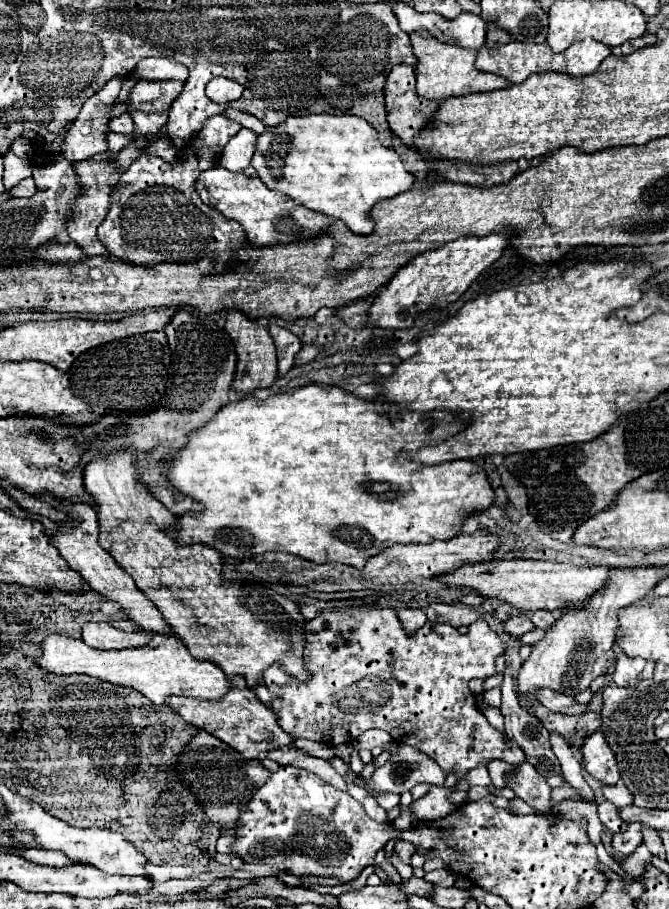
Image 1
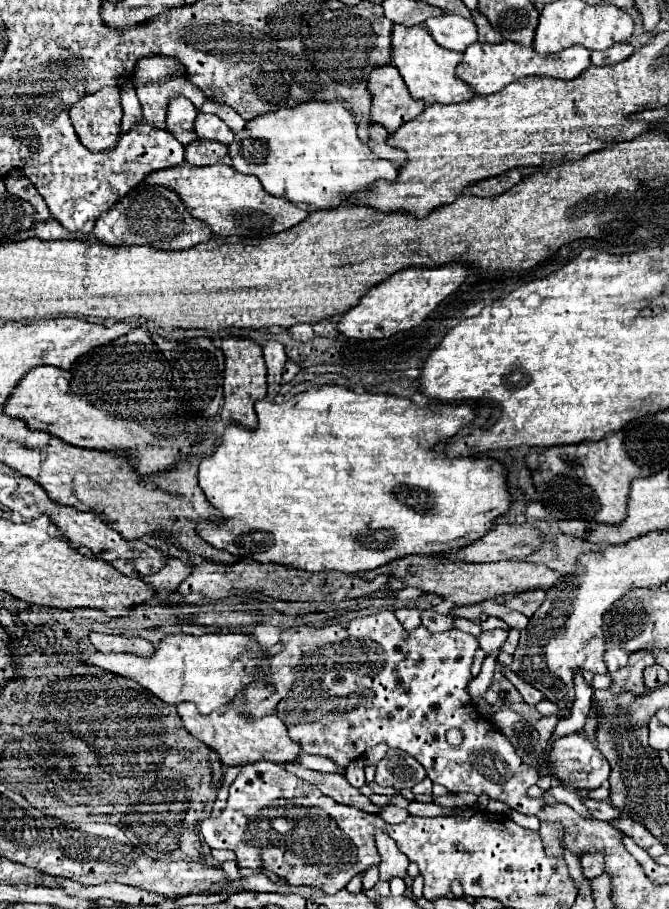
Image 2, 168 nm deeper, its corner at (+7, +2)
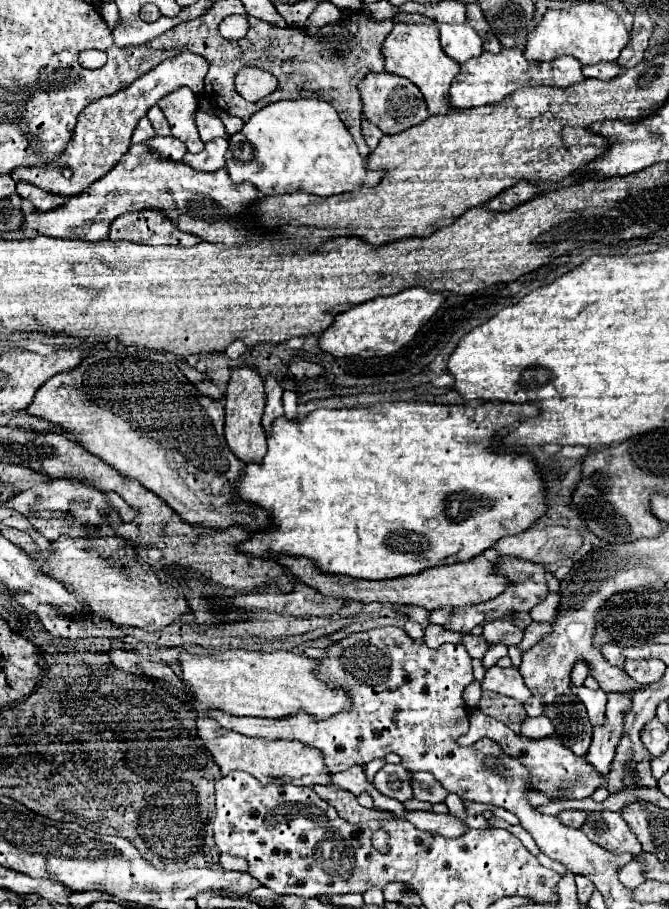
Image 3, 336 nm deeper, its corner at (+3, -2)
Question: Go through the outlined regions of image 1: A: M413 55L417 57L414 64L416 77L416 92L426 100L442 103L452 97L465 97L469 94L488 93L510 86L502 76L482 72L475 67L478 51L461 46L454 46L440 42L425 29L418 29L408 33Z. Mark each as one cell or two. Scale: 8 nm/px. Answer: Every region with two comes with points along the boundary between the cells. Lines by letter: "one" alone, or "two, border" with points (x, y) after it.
A: one

